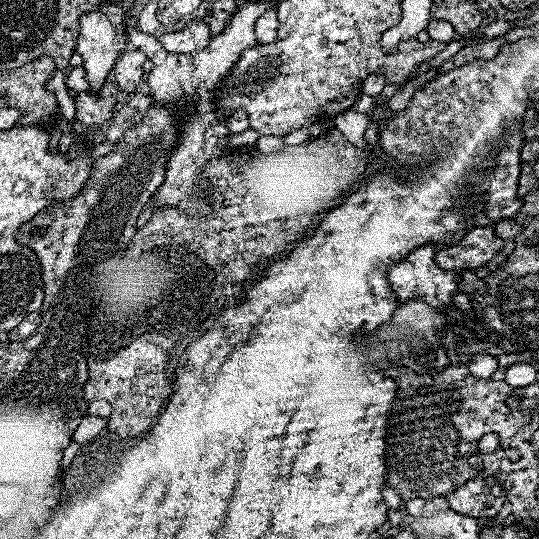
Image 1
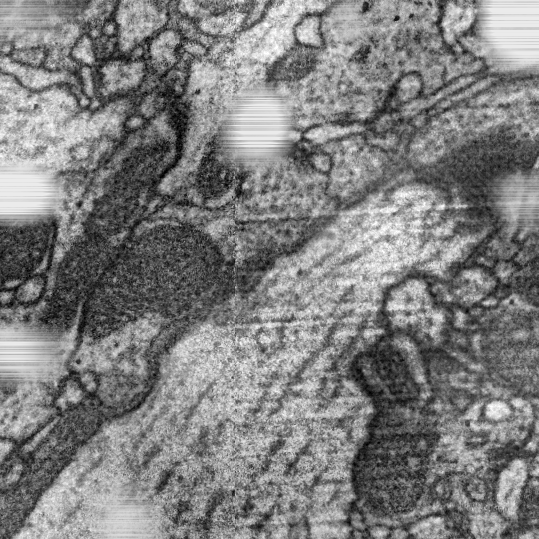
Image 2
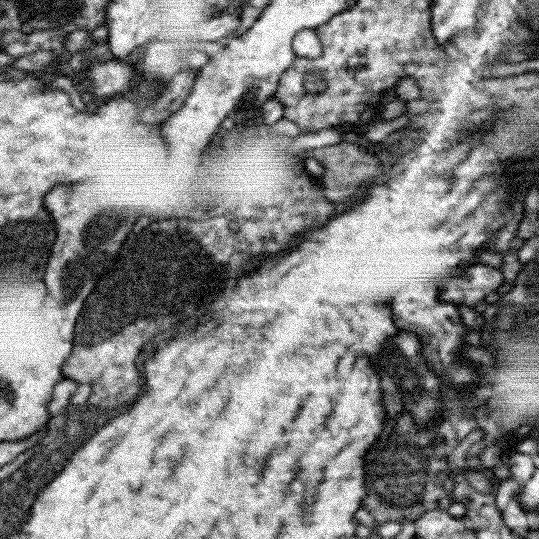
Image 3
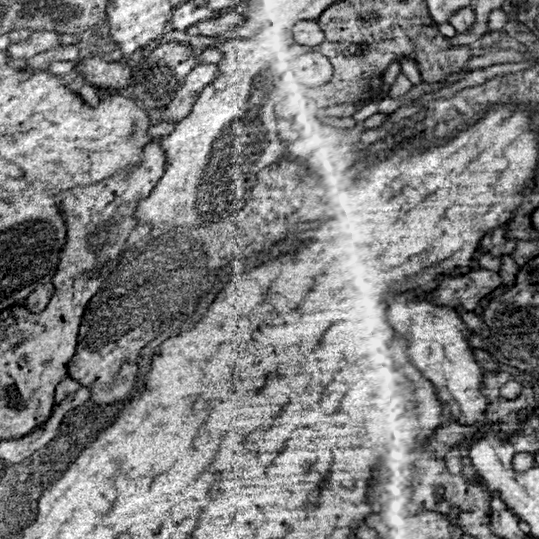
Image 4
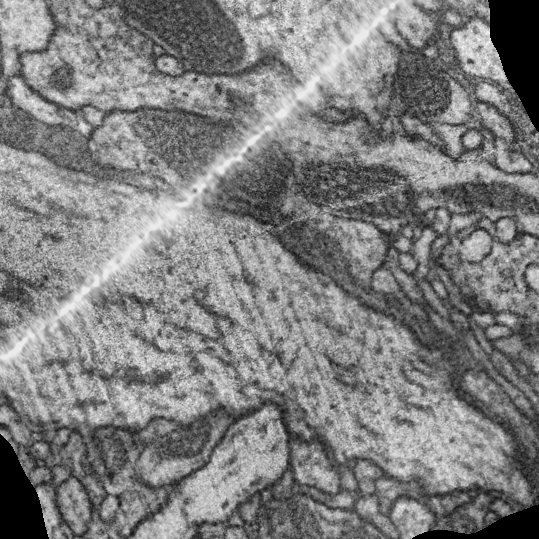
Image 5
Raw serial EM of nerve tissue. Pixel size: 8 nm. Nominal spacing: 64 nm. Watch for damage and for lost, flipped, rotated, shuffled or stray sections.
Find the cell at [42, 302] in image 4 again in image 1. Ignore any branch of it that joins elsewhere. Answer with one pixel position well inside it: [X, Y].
[27, 328]

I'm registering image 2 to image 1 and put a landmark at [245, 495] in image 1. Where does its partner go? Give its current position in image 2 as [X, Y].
[208, 494]

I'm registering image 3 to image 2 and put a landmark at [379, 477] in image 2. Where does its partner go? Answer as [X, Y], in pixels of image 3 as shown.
[383, 470]

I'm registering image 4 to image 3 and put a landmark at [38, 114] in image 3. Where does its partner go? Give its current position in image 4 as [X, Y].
[44, 115]

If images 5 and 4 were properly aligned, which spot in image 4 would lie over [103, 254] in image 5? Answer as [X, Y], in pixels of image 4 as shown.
[196, 422]

